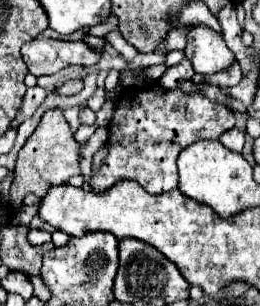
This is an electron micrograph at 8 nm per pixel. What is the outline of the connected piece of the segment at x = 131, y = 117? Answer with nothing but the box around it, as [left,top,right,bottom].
[91,82,233,194]

